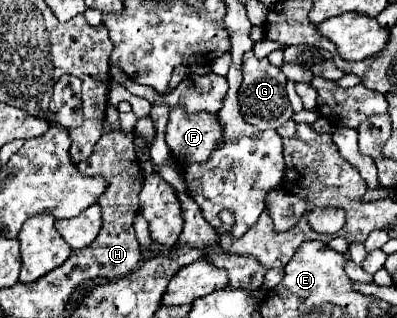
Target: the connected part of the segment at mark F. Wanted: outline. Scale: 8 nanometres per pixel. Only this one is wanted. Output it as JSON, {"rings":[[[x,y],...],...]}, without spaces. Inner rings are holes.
{"rings":[[[183,105],[173,107],[167,125],[167,145],[177,163],[189,165],[207,159],[221,143],[223,129],[217,115],[207,111],[187,113]]]}

